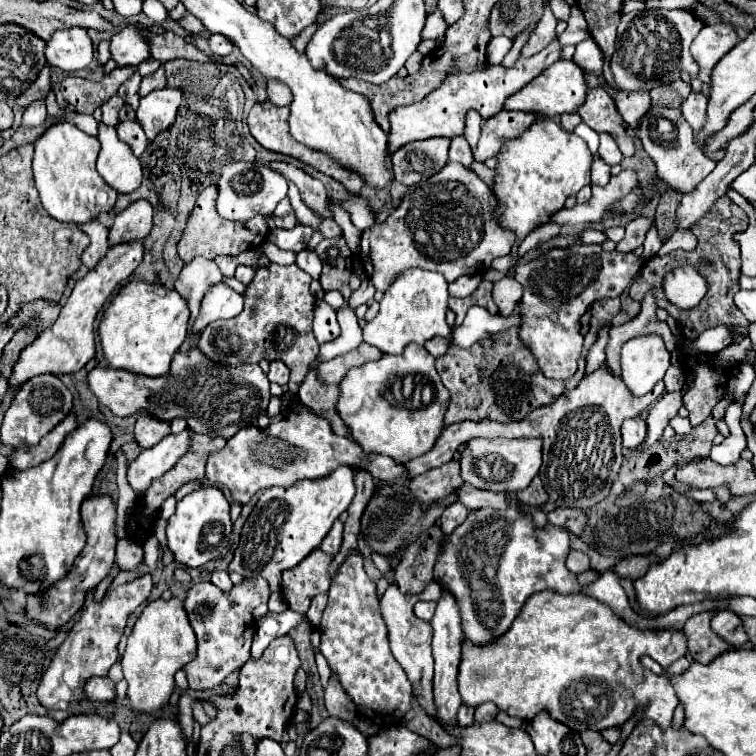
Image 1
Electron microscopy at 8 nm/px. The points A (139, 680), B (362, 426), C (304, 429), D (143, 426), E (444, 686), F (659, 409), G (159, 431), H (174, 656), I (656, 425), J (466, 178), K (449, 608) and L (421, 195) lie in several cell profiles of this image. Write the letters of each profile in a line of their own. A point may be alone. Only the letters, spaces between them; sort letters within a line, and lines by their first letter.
A H
B
C
D G
E K
F I
J L

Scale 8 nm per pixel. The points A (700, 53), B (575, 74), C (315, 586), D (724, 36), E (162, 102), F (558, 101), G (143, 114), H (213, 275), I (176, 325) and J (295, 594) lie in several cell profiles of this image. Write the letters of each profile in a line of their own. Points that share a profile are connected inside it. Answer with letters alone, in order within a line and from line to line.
A D
B F
C J
E G
H
I

